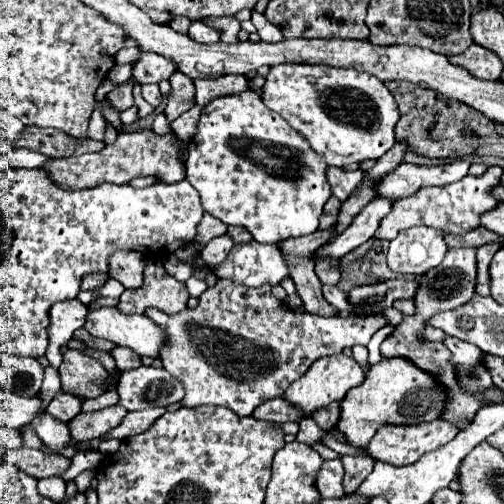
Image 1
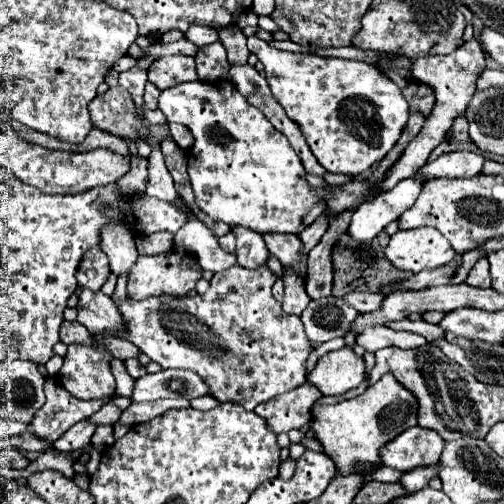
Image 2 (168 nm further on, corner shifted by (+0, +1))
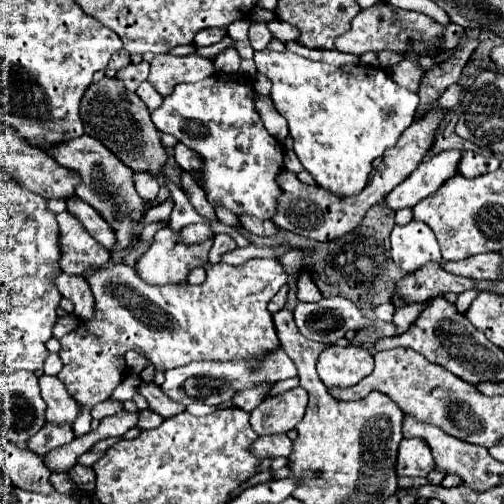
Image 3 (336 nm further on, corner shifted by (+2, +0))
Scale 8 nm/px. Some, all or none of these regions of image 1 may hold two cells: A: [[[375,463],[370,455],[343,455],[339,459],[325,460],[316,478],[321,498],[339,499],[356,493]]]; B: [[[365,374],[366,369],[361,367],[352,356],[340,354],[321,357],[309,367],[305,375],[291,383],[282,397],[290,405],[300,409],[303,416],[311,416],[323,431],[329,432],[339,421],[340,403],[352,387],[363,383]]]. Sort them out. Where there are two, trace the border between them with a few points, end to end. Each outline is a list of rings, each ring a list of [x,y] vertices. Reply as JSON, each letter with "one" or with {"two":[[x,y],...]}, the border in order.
{"A":{"two":[[340,458],[344,470],[342,484],[345,494]]},"B":{"two":[[339,403],[331,402],[319,408],[311,416]]}}

